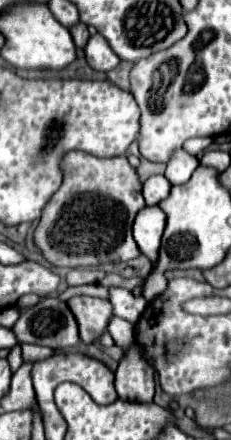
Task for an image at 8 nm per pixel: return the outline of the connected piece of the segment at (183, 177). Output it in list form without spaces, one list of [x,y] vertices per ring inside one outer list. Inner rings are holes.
[[[180,150],[176,152],[176,156],[172,156],[172,160],[168,162],[168,168],[166,168],[166,178],[172,182],[172,184],[184,184],[192,172],[198,168],[198,158],[196,156],[190,156],[186,150]]]

